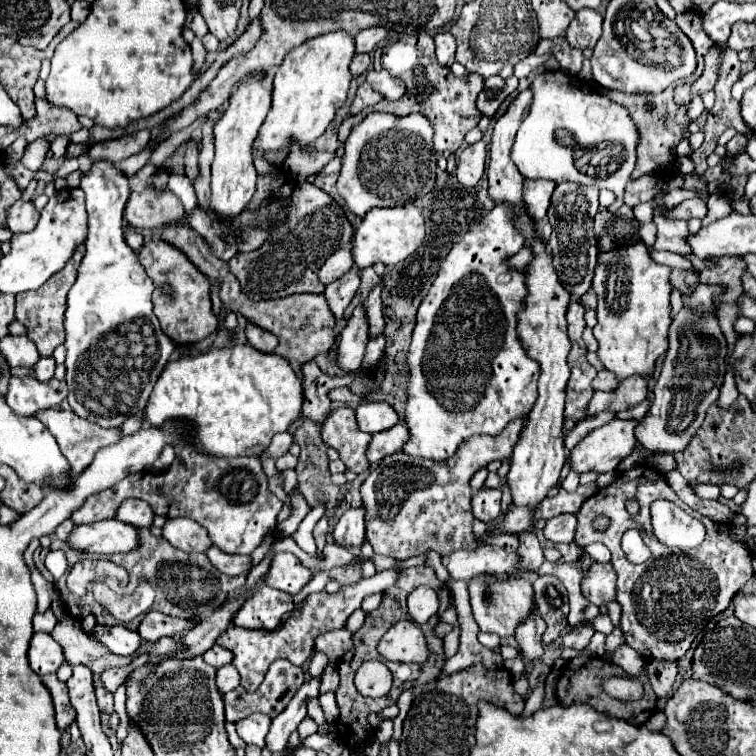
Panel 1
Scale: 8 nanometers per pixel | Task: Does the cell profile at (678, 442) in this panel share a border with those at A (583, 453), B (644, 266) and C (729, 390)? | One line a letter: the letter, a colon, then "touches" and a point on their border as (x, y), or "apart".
A: touches (634, 434)
B: touches (668, 336)
C: touches (721, 385)

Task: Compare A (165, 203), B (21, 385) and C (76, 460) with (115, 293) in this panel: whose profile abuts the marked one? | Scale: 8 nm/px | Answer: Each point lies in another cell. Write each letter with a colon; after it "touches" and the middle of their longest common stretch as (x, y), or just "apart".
A: touches (123, 209)
B: touches (67, 389)
C: touches (92, 421)

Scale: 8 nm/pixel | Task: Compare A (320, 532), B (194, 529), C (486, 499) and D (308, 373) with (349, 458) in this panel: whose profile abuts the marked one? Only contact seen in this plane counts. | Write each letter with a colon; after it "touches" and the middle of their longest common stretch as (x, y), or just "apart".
A: apart
B: apart
C: apart
D: touches (326, 417)

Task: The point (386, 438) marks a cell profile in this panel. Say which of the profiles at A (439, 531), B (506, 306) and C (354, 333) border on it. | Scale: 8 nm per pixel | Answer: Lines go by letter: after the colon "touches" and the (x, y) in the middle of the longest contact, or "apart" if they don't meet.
A: touches (385, 456)
B: touches (409, 436)
C: apart

